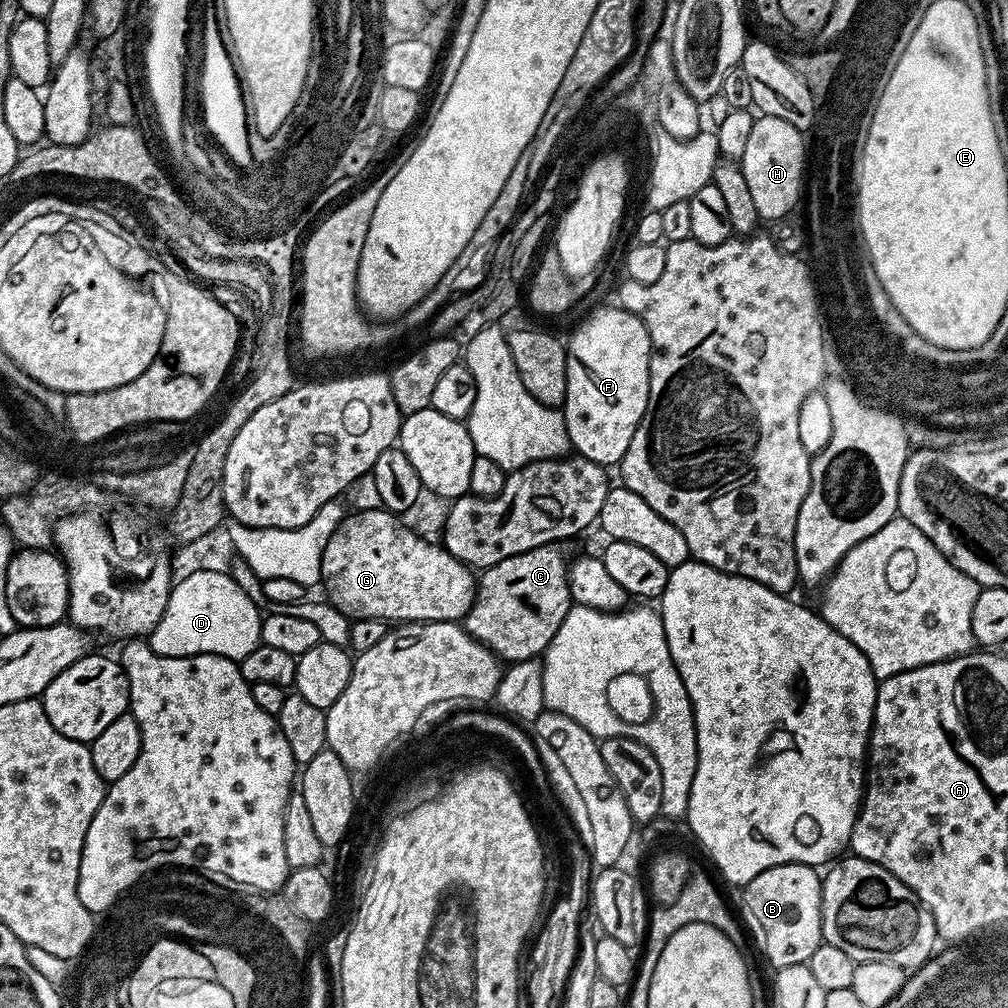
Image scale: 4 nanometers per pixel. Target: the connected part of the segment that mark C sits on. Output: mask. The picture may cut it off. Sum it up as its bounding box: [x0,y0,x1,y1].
[462,544,572,662]

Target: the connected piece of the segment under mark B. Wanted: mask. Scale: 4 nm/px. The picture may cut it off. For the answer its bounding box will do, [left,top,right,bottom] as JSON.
[739,864,822,969]

